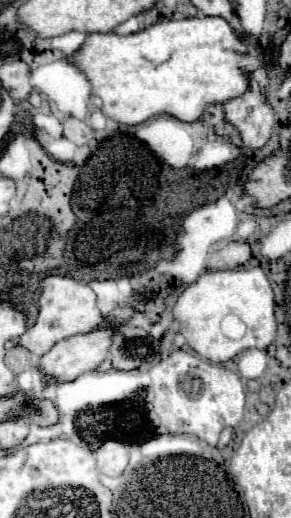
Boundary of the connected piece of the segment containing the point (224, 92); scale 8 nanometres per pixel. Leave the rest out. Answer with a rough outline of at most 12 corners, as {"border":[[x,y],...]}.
{"border":[[217,16],[87,34],[67,62],[107,118],[201,118],[257,48]]}

